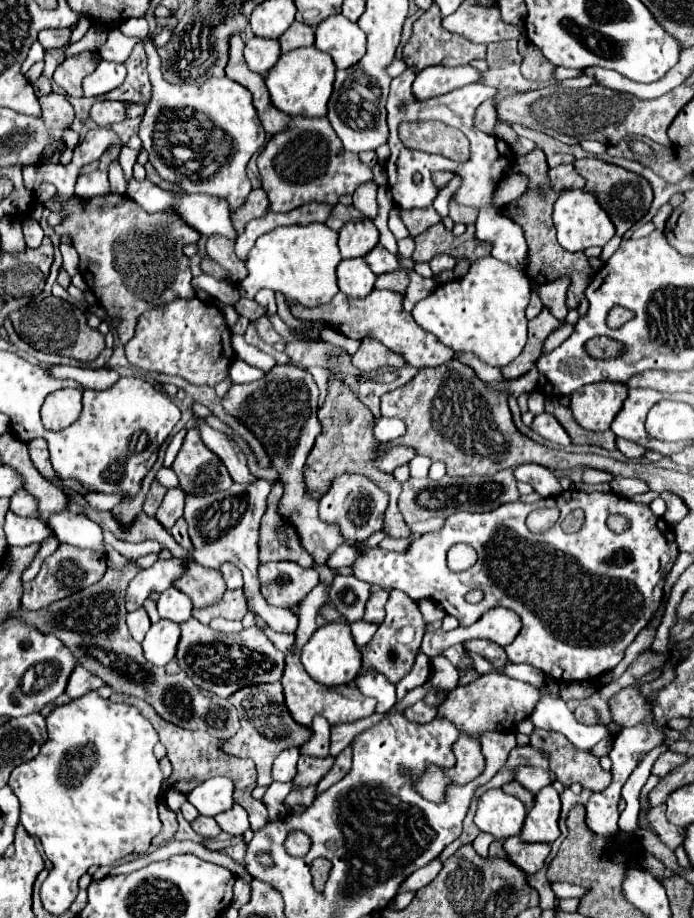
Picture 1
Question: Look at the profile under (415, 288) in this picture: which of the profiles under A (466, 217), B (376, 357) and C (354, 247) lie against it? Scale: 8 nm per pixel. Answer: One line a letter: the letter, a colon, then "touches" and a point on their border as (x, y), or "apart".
A: apart
B: apart
C: apart

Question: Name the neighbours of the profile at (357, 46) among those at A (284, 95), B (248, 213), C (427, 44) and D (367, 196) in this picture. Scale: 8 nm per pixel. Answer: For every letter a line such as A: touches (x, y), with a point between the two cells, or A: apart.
A: touches (328, 55)
B: apart
C: apart
D: apart

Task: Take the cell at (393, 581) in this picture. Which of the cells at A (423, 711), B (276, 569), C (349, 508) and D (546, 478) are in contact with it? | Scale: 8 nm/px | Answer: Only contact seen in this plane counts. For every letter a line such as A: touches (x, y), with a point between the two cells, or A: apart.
A: apart
B: apart
C: touches (355, 539)
D: touches (552, 496)

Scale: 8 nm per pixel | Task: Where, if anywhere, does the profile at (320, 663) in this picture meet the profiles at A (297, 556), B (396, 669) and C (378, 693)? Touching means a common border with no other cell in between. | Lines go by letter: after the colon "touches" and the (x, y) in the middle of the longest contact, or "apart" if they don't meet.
A: apart
B: touches (362, 657)
C: touches (357, 675)

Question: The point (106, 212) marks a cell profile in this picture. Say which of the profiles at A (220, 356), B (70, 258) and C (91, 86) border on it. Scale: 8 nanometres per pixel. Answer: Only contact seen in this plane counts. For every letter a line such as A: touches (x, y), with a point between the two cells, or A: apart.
A: touches (154, 308)
B: touches (78, 256)
C: apart

